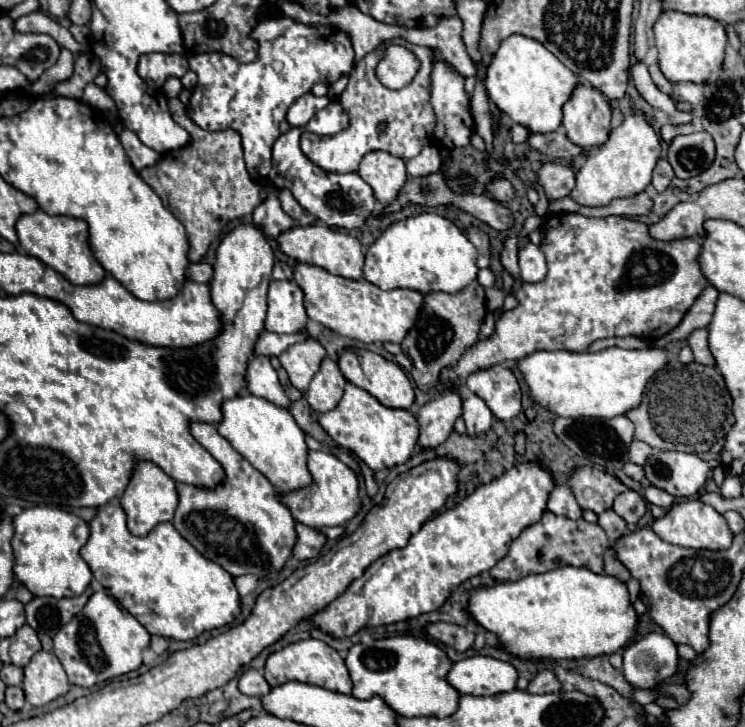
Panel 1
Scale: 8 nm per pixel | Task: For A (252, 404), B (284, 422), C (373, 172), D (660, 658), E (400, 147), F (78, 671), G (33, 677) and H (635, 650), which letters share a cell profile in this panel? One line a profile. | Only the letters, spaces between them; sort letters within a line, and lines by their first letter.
A B
C
D H
E
F
G

